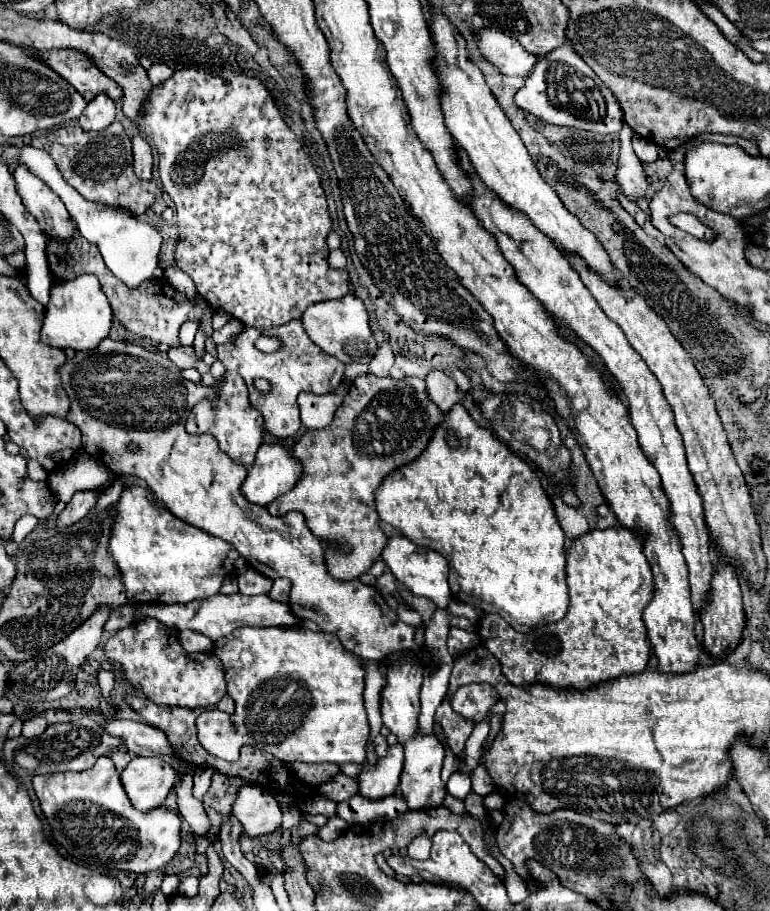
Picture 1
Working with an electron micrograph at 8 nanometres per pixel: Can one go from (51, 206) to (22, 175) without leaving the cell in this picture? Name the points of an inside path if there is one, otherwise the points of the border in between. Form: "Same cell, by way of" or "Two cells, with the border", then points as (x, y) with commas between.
Same cell, by way of (44, 201)

